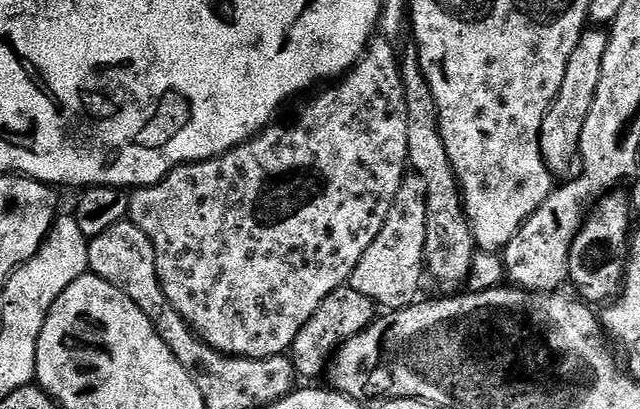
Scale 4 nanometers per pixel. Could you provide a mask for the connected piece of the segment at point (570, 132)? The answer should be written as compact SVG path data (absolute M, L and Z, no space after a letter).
M600 27L589 28L581 35L578 47L574 47L574 55L570 55L570 63L566 63L562 87L558 87L558 95L546 111L546 119L542 119L540 150L553 178L568 179L577 172L582 126L586 123L586 115L590 115L590 103L594 103L598 79L602 79L602 55L606 55L608 38L609 34Z

